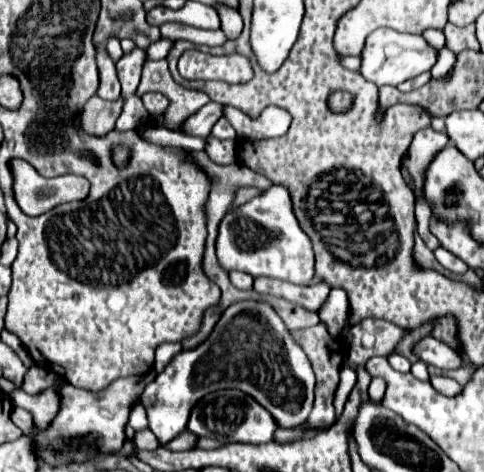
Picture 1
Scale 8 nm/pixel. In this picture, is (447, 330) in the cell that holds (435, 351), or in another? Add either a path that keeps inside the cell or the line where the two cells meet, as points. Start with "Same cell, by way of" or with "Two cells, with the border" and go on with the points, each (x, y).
Two cells, with the border (428, 337), (433, 337), (450, 346), (455, 352), (458, 352), (462, 363), (465, 364)

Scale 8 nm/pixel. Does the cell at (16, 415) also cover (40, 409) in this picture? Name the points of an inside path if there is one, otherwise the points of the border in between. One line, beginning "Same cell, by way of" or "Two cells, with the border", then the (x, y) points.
Two cells, with the border (13, 407), (21, 407), (27, 410), (27, 412), (30, 412), (30, 417), (33, 421), (35, 432)

